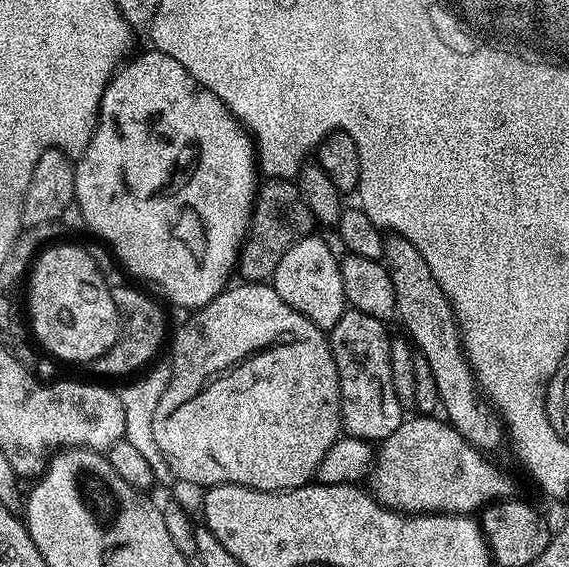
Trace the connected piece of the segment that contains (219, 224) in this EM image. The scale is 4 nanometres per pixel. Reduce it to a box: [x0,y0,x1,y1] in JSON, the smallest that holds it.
[75,49,257,309]

